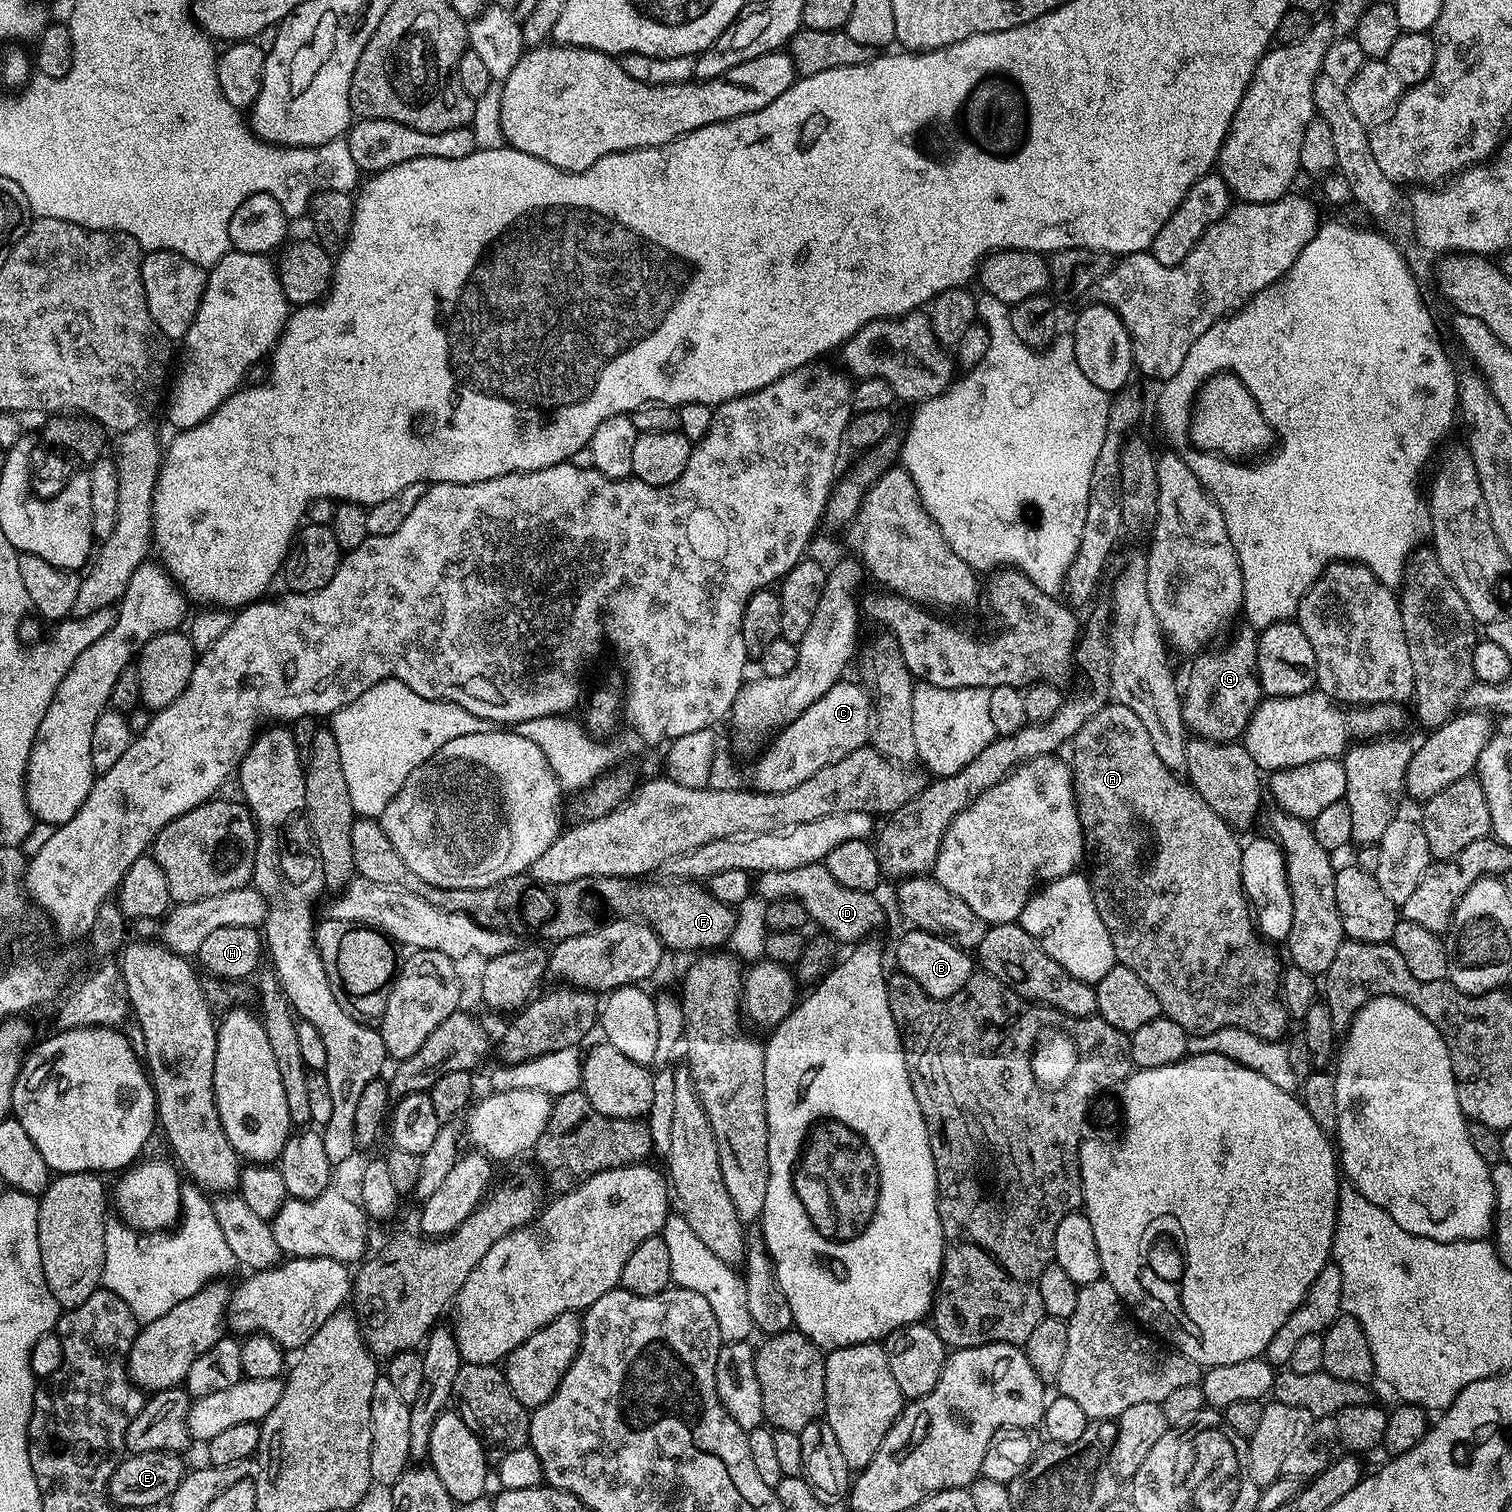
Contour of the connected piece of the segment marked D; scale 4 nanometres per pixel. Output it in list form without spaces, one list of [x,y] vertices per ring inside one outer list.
[[[821,862],[819,864],[807,864],[806,866],[798,866],[794,870],[774,870],[773,872],[762,872],[759,873],[758,879],[754,884],[754,892],[758,897],[761,896],[761,901],[767,902],[770,900],[781,900],[782,898],[790,898],[791,900],[797,900],[798,902],[802,902],[802,906],[806,906],[806,910],[808,911],[808,919],[809,921],[821,924],[823,931],[827,933],[829,936],[833,936],[837,942],[843,942],[844,940],[848,943],[848,946],[855,945],[857,942],[863,941],[865,938],[871,937],[873,935],[872,931],[875,930],[876,927],[879,926],[880,923],[884,920],[884,912],[880,909],[880,904],[875,899],[877,898],[873,893],[863,892],[862,890],[846,890],[846,886],[842,886],[838,882],[834,882],[834,874],[830,874],[830,870],[826,870],[826,866]]]

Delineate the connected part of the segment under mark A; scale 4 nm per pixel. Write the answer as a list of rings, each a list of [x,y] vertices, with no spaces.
[[[1109,702],[1099,708],[1082,726],[1082,730],[1078,730],[1072,737],[1071,748],[1076,813],[1084,831],[1084,846],[1090,860],[1092,856],[1092,872],[1090,871],[1092,897],[1102,922],[1106,922],[1106,930],[1110,930],[1110,942],[1114,942],[1114,954],[1119,964],[1134,970],[1134,974],[1138,974],[1138,978],[1142,978],[1142,982],[1146,982],[1146,986],[1154,990],[1160,1003],[1161,1013],[1178,1022],[1178,1026],[1182,1026],[1189,1034],[1213,1032],[1219,1028],[1245,1028],[1257,1038],[1280,1040],[1288,1024],[1290,1025],[1290,1017],[1288,1011],[1284,1009],[1282,999],[1282,963],[1280,964],[1275,950],[1272,949],[1275,947],[1258,935],[1253,911],[1243,890],[1240,857],[1242,844],[1241,841],[1236,841],[1237,833],[1223,818],[1214,814],[1210,806],[1206,806],[1204,799],[1196,793],[1191,784],[1181,779],[1177,773],[1171,772],[1162,762],[1162,758],[1154,754],[1154,742],[1150,742],[1146,726],[1142,726],[1142,718],[1138,718],[1138,714],[1130,710],[1130,706]]]

